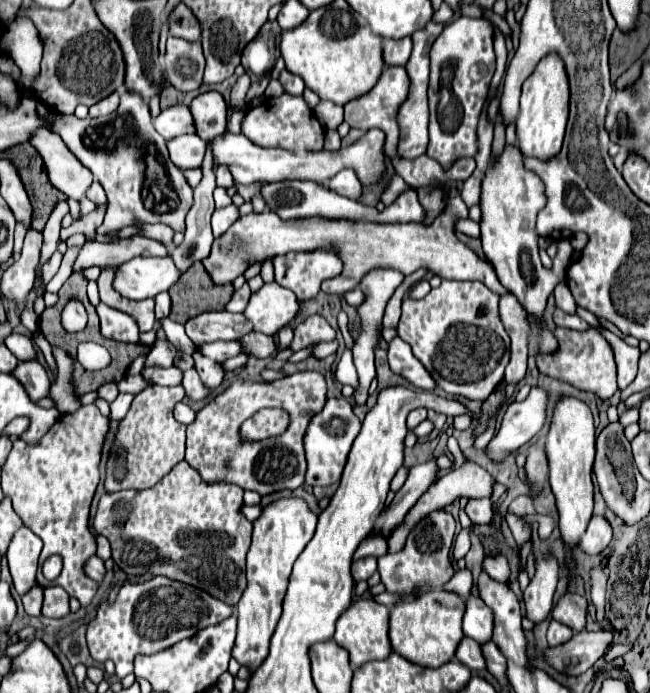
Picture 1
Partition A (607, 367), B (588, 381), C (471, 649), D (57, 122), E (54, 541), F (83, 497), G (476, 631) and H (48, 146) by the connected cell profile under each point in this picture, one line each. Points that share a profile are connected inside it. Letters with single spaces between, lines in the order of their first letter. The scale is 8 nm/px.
A B
C
D
E F
G
H

